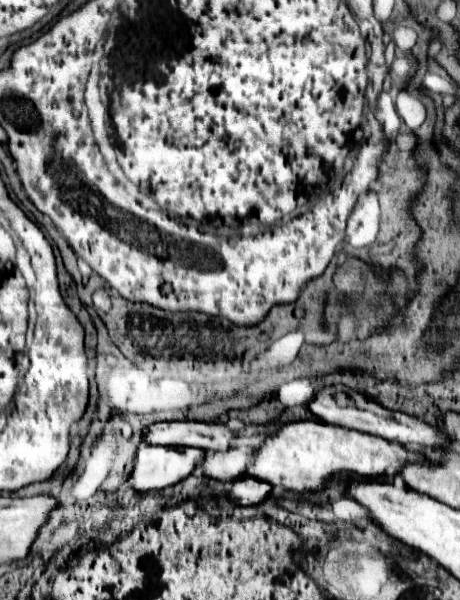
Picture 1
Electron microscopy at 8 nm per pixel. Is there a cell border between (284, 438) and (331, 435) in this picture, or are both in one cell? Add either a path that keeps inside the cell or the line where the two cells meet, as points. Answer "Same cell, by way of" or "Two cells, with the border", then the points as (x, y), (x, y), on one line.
Same cell, by way of (307, 456)

